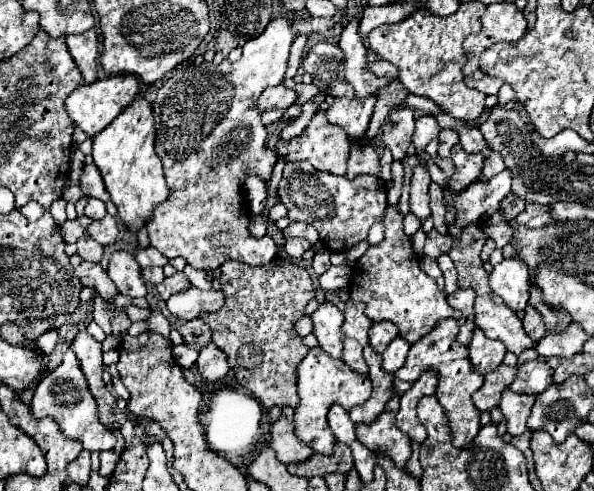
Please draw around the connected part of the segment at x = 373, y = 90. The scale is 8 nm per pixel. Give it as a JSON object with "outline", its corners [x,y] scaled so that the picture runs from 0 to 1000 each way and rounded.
{"outline":[[[603,33],[593,37],[572,69],[569,94],[582,110],[582,163],[596,175],[599,196],[613,200],[623,191],[636,191],[643,175],[653,175],[653,163],[636,163],[626,147],[620,147],[620,98],[613,94],[606,69],[603,69]]]}

